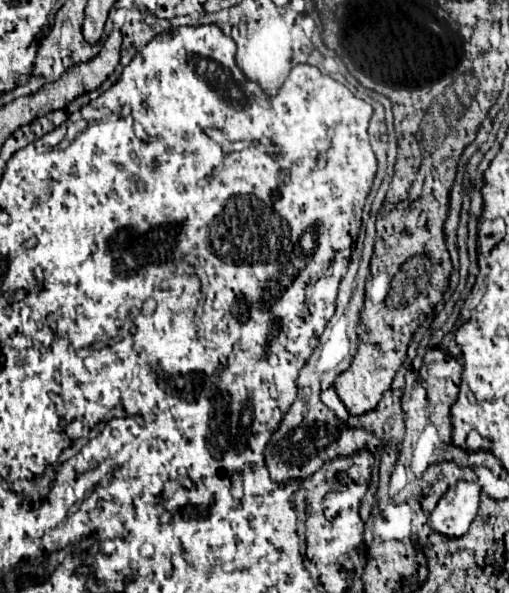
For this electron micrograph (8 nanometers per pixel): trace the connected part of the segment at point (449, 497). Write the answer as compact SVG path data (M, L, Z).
M458 481L438 501L430 515L430 527L446 537L462 537L478 513L480 485L476 481Z

